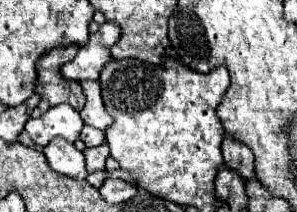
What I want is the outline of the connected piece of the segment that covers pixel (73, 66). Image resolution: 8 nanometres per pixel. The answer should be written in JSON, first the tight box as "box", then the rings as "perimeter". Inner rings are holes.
{"box":[60,21,120,81],"perimeter":[[[106,21],[100,25],[96,33],[90,35],[88,43],[80,47],[76,57],[62,65],[60,73],[64,79],[70,81],[84,81],[84,79],[98,79],[100,69],[110,61],[110,49],[120,39],[120,27],[116,23]],[[116,27],[116,37],[114,37]]]}

